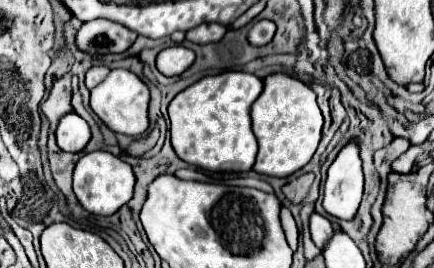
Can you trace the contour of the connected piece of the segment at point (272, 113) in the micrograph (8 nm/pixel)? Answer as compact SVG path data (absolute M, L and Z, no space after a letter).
M273 73L267 75L263 83L263 93L251 107L253 133L259 141L259 153L253 169L271 177L287 177L311 161L321 141L323 115L315 101L315 91L297 77Z

